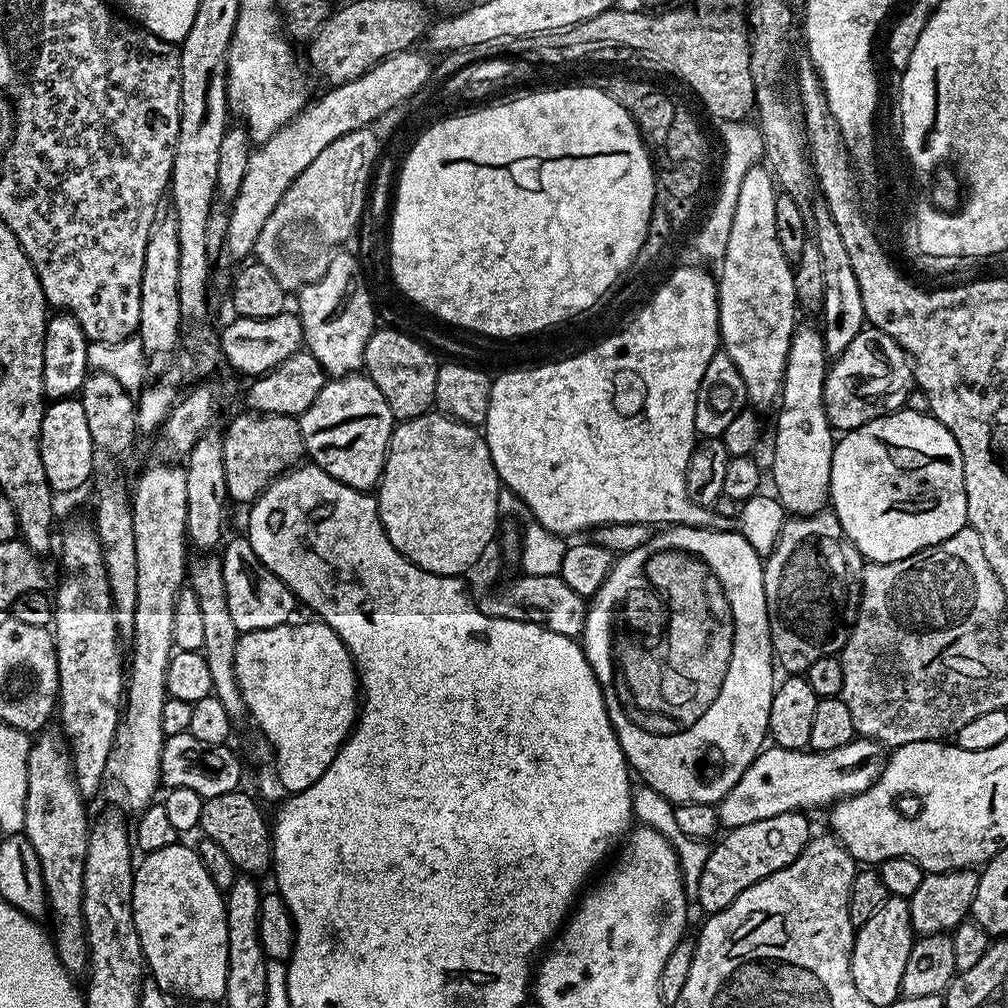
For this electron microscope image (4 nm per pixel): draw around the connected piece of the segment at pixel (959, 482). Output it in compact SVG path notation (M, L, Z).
M901 410L843 433L832 450L828 495L842 530L865 561L873 564L910 558L918 550L946 542L968 524L962 450L958 450L954 434L931 414Z

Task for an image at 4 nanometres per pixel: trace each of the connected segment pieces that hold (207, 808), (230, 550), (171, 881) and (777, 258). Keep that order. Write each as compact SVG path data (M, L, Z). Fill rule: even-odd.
M236 789L227 794L207 797L202 806L199 829L207 839L226 850L237 871L259 876L258 874L271 869L272 839L268 820L265 820L257 802L244 790Z
M246 538L226 544L222 551L222 578L226 578L226 598L234 626L243 634L289 623L293 619L292 611L298 608L296 595L260 561Z
M177 842L154 850L135 865L133 918L154 982L169 997L223 1001L226 994L228 939L221 889L206 874L199 851Z
M767 167L749 170L739 191L725 256L718 264L722 348L738 368L753 405L773 403L779 397L790 338L798 323L794 268L778 242L778 230L774 230L777 195Z

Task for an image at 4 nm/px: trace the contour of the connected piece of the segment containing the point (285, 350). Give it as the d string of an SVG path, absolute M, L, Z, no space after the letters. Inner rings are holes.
M286 310L274 318L246 318L236 316L218 332L220 338L220 355L236 371L247 378L263 376L271 368L276 368L286 358L301 351L304 343L304 331L300 325L299 315Z

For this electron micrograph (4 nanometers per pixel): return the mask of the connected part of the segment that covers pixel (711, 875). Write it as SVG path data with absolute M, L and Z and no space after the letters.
M803 811L774 814L774 818L762 818L758 822L750 822L750 826L727 829L712 844L712 853L710 858L706 858L702 878L698 878L695 903L700 903L705 908L705 913L720 912L726 906L730 906L730 902L734 902L734 898L738 898L742 890L790 866L790 862L794 862L794 858L802 854L810 839L808 820L804 816L807 815Z

